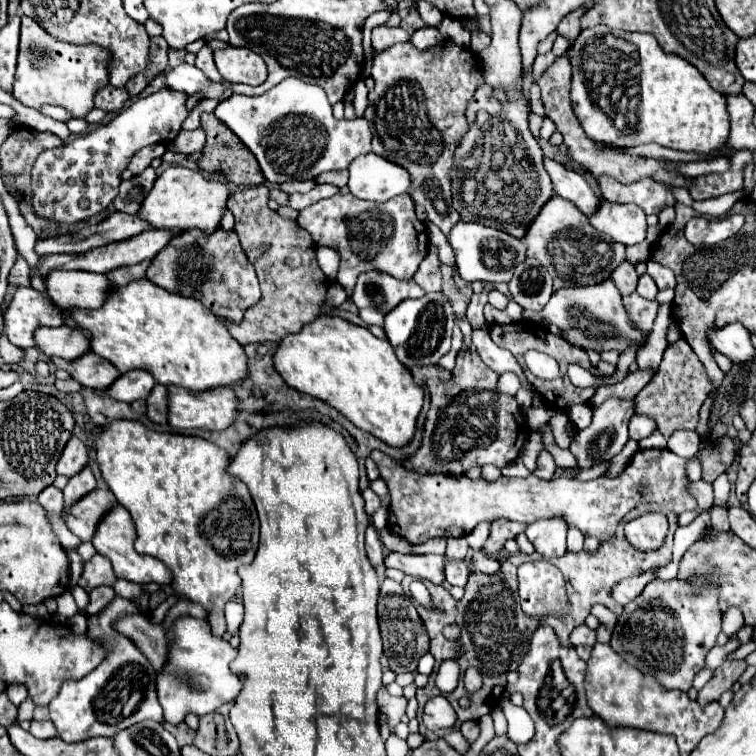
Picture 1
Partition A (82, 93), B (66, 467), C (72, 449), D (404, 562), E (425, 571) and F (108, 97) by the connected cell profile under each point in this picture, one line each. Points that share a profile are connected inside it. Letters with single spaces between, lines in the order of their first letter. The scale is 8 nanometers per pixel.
A
B C
D E
F

